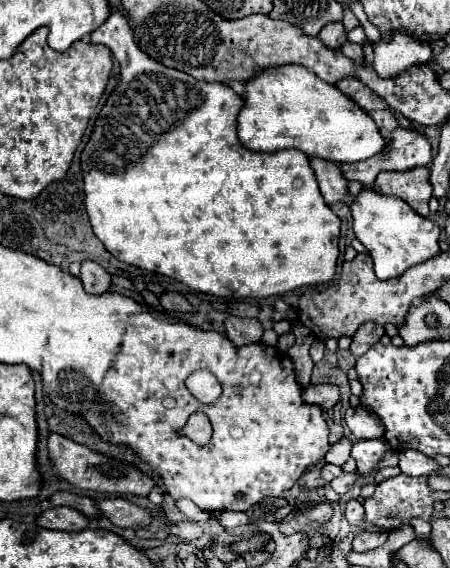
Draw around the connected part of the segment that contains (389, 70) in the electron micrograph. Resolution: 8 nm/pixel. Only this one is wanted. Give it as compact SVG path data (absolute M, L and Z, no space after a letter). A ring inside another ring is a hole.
M394 31L392 41L374 43L374 69L380 77L394 77L416 63L428 63L432 47L416 41L408 31Z

